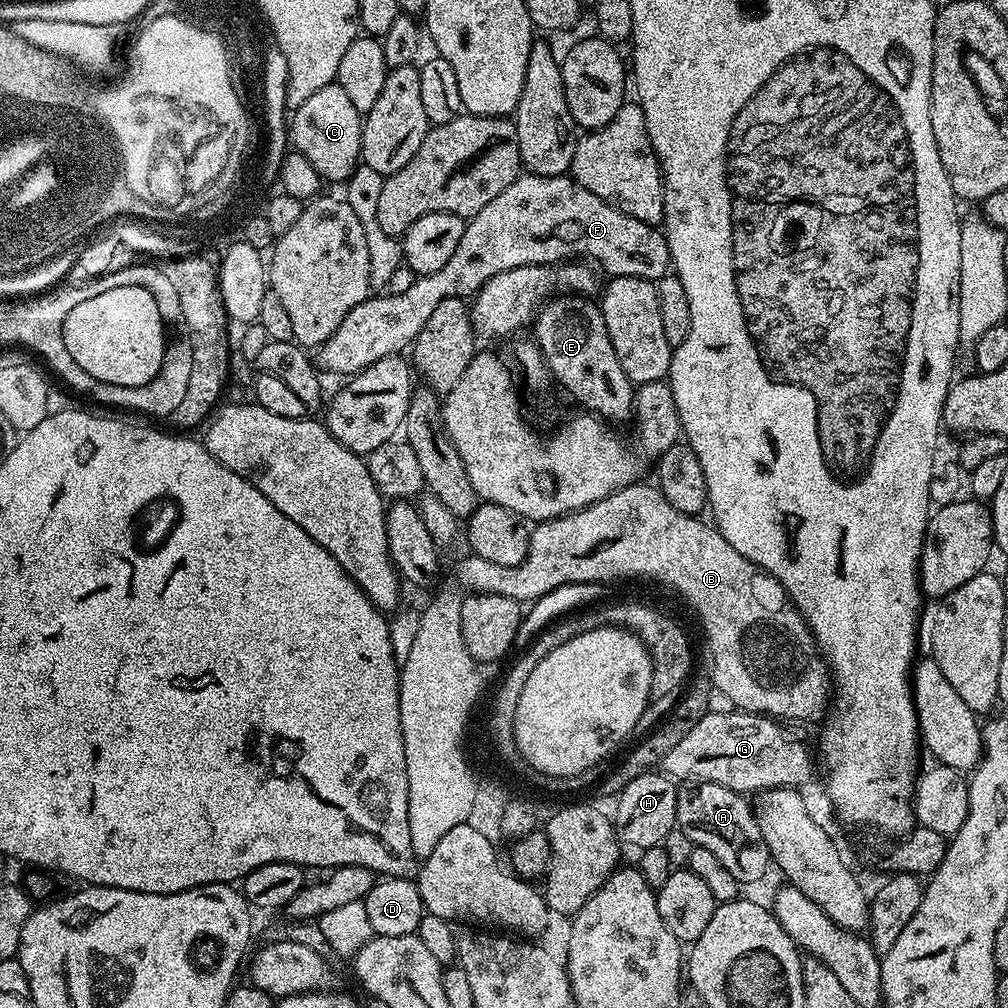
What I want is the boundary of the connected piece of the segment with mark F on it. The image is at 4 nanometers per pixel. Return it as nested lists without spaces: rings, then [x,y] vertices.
[[[521,174],[517,176],[514,182],[510,182],[510,186],[506,186],[506,190],[502,190],[502,194],[498,194],[498,198],[494,198],[494,202],[486,202],[486,206],[482,206],[482,210],[478,210],[478,214],[471,217],[471,219],[465,223],[462,238],[459,240],[458,246],[454,250],[454,254],[450,254],[446,266],[442,266],[442,270],[434,270],[434,274],[430,274],[429,276],[416,276],[415,279],[413,279],[413,284],[410,285],[409,288],[404,288],[401,292],[394,293],[393,296],[384,296],[388,294],[369,295],[368,299],[363,300],[358,306],[354,306],[354,310],[350,310],[350,314],[346,314],[346,318],[342,318],[342,326],[338,326],[338,330],[334,330],[334,334],[330,334],[330,338],[326,338],[326,342],[315,349],[315,363],[323,370],[336,372],[341,378],[351,378],[355,376],[356,373],[361,372],[366,366],[378,362],[378,358],[386,358],[387,356],[395,356],[403,353],[405,349],[418,338],[422,326],[426,326],[430,314],[434,314],[435,308],[438,307],[438,302],[442,302],[446,298],[475,297],[476,293],[480,291],[480,287],[490,278],[494,278],[494,274],[509,272],[512,268],[521,268],[527,264],[576,262],[581,258],[587,258],[593,265],[599,266],[601,269],[604,267],[605,270],[608,271],[607,275],[609,277],[633,276],[634,278],[642,278],[643,280],[650,280],[653,282],[659,280],[661,276],[669,275],[670,265],[672,263],[670,250],[666,246],[666,238],[659,227],[647,224],[646,222],[638,222],[638,218],[630,218],[630,214],[622,214],[622,210],[614,210],[614,206],[602,202],[602,198],[598,198],[598,194],[590,194],[590,190],[586,190],[581,184],[577,184],[576,181],[572,179],[571,175],[534,176],[531,174]]]

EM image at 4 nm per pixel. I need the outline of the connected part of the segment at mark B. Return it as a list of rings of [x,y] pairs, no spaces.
[[[637,482],[626,486],[577,512],[571,512],[553,520],[539,521],[531,529],[529,552],[520,565],[500,566],[496,562],[488,562],[486,559],[473,554],[466,555],[465,560],[460,560],[456,564],[455,583],[468,594],[501,596],[521,602],[540,602],[543,596],[548,596],[555,588],[564,588],[567,584],[592,584],[595,580],[616,580],[619,576],[649,576],[652,580],[661,580],[662,583],[676,588],[677,594],[696,610],[696,616],[700,619],[700,628],[704,631],[704,648],[708,651],[708,676],[712,679],[710,682],[712,688],[722,690],[722,694],[728,695],[733,706],[745,712],[763,714],[780,722],[816,719],[819,721],[825,715],[824,703],[827,700],[829,703],[830,700],[830,669],[816,643],[816,639],[812,637],[812,631],[808,629],[807,620],[786,594],[784,587],[769,572],[760,571],[754,562],[750,562],[750,558],[742,558],[742,554],[738,554],[738,550],[734,550],[734,546],[730,546],[730,542],[726,542],[726,538],[722,538],[719,530],[707,519],[704,521],[704,518],[700,516],[687,516],[682,514],[682,510],[674,510],[674,506],[670,506],[670,502],[666,502],[666,498],[660,492],[659,487],[653,486],[651,483],[649,483],[650,485],[644,483]]]

